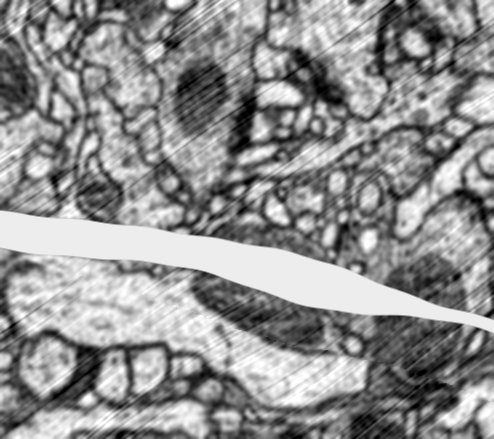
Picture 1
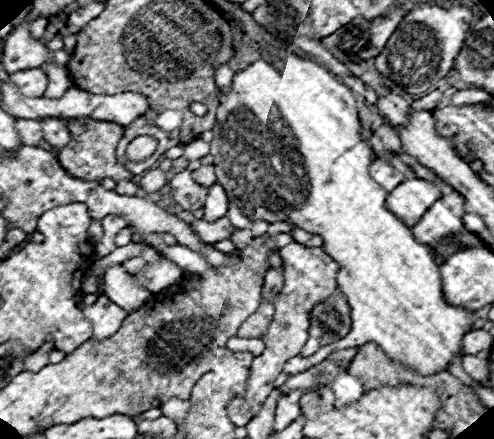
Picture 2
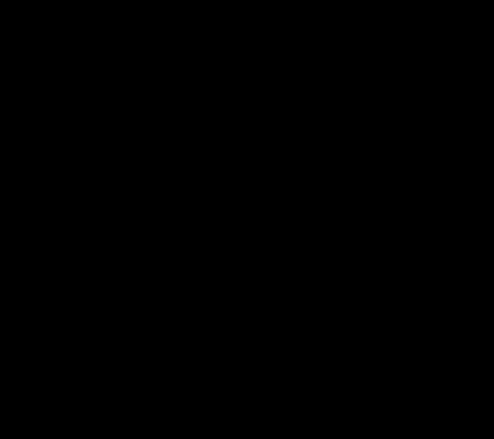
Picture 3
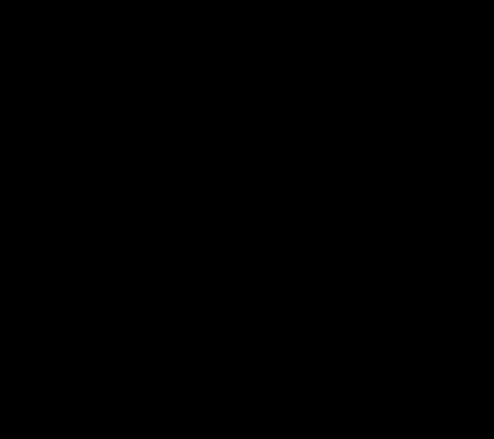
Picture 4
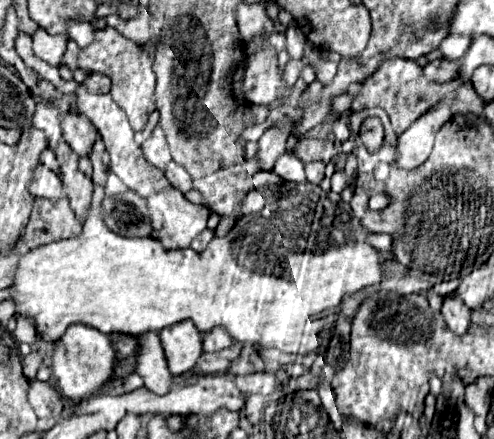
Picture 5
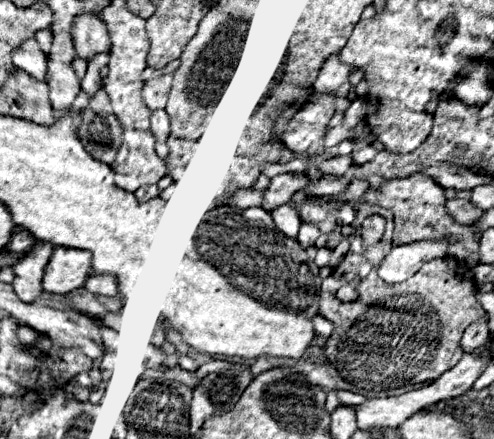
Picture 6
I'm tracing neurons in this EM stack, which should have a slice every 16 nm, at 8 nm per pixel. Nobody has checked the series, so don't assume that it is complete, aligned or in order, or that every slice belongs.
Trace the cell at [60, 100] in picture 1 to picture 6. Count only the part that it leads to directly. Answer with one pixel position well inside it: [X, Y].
[89, 36]

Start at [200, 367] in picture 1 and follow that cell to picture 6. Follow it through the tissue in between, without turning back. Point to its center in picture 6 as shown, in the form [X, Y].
[97, 284]

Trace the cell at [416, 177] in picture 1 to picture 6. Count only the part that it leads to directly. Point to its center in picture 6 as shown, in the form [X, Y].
[418, 204]

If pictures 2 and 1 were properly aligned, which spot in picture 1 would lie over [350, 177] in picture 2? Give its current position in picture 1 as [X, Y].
[207, 342]

